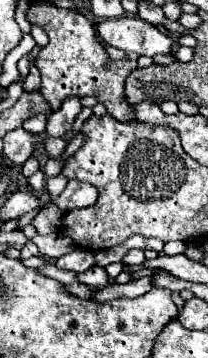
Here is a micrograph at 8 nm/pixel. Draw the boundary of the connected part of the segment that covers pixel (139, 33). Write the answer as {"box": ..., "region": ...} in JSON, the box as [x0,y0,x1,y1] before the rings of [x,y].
{"box":[98,17,174,57],"region":[[[138,17],[104,19],[98,25],[98,35],[106,45],[146,57],[168,55],[174,45],[174,41],[168,35],[164,35],[158,27]]]}

